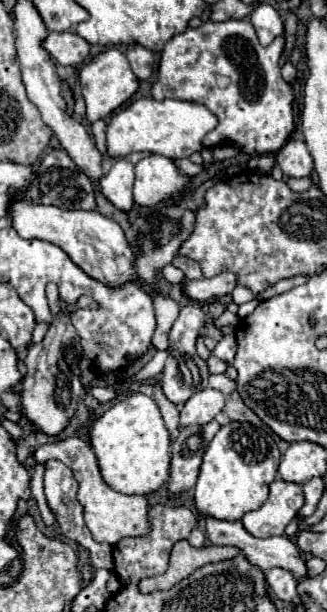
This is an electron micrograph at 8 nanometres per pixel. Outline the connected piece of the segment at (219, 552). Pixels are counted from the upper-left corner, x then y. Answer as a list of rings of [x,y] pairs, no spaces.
[[[178,541],[172,549],[170,555],[170,567],[164,575],[156,575],[150,579],[140,581],[140,591],[150,593],[156,589],[170,589],[182,579],[186,579],[190,573],[200,569],[202,565],[224,561],[236,557],[240,551],[238,547],[216,547],[216,545],[206,545],[202,549],[192,547],[188,541]]]

